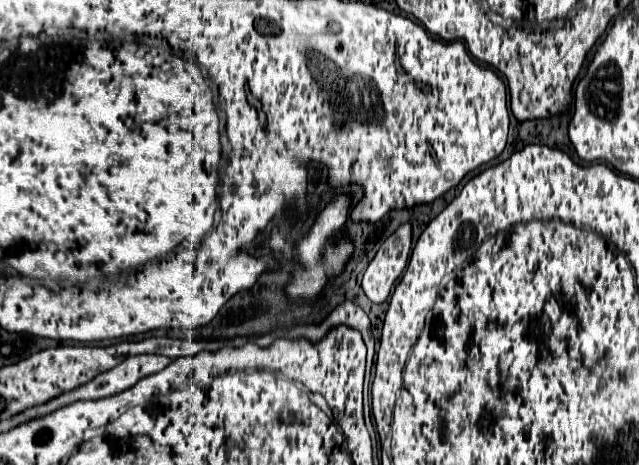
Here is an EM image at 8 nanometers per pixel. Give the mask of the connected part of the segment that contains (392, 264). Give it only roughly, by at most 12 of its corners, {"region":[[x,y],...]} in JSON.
{"region":[[411,224],[399,226],[365,270],[363,292],[383,304],[411,254]]}

